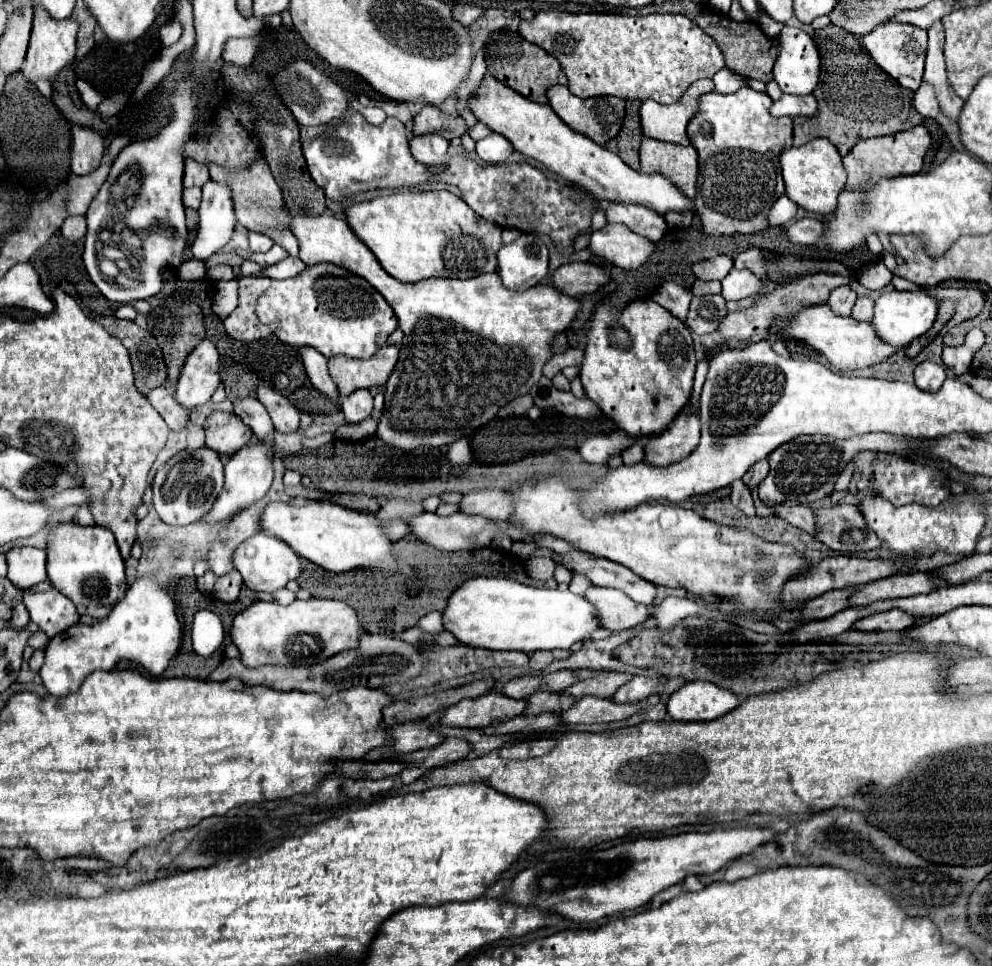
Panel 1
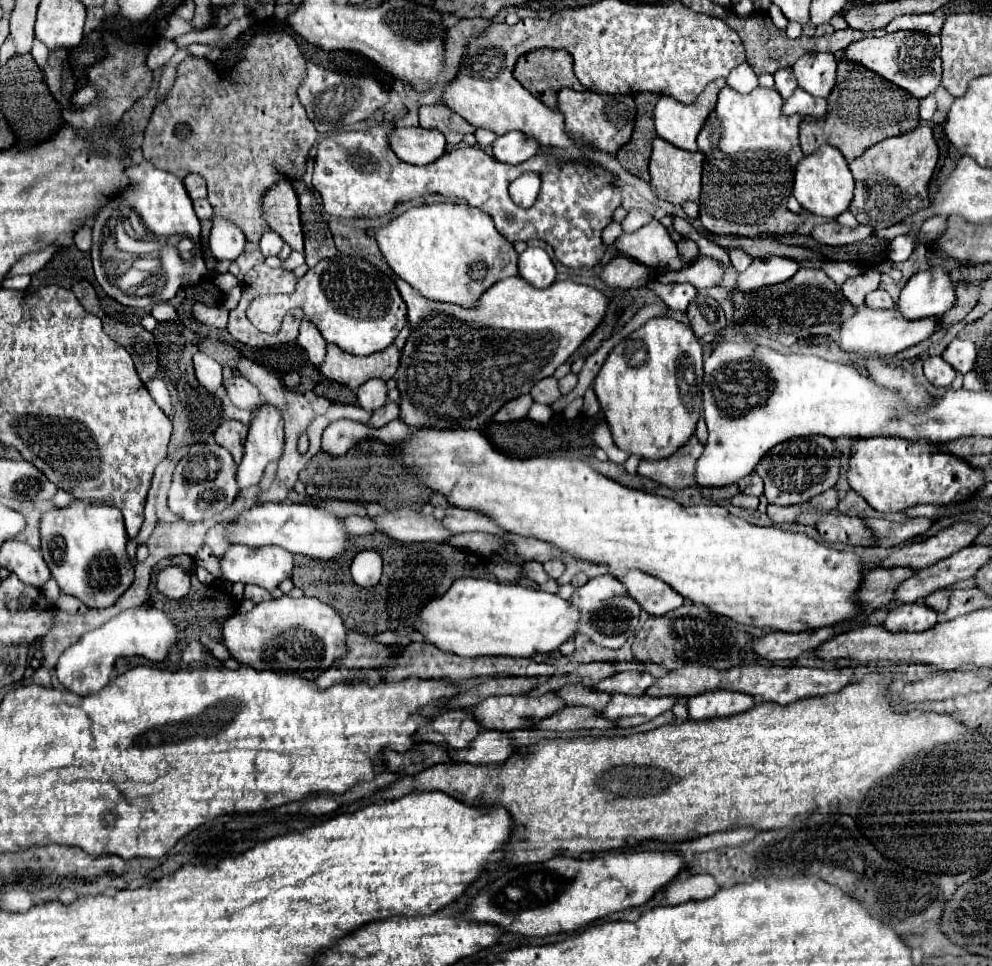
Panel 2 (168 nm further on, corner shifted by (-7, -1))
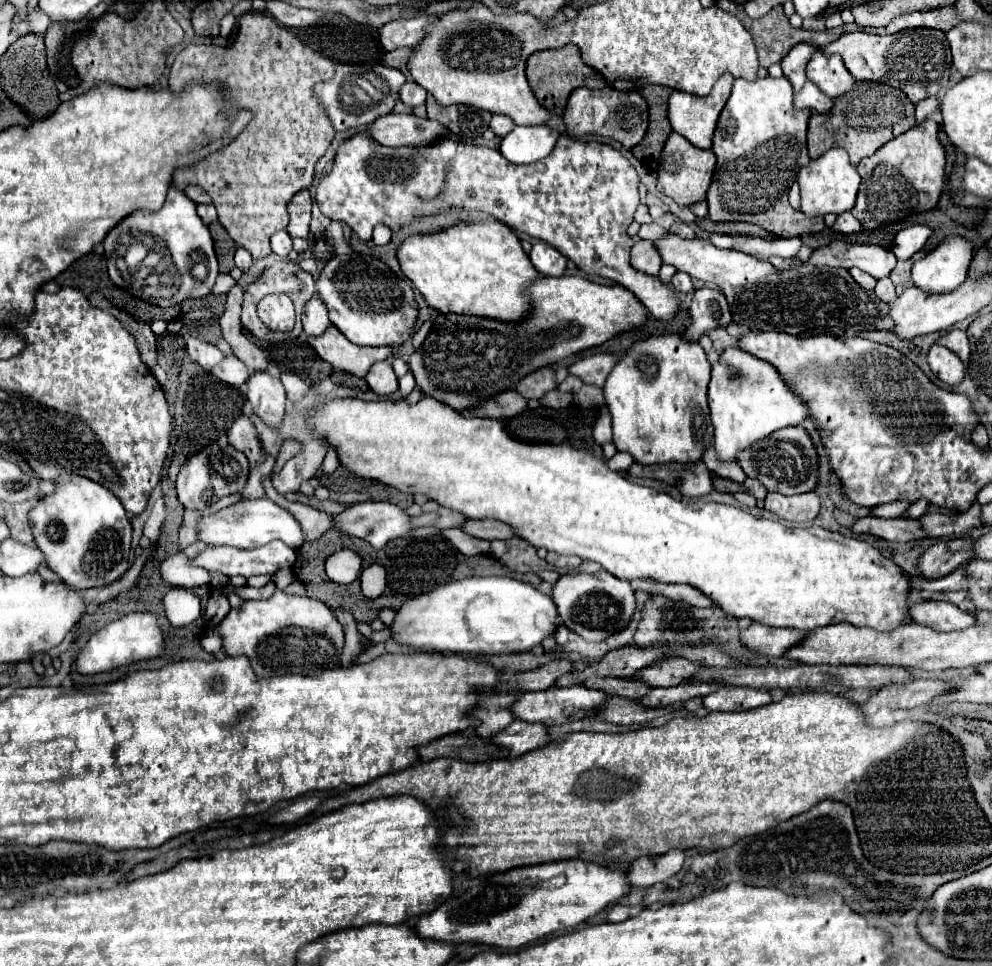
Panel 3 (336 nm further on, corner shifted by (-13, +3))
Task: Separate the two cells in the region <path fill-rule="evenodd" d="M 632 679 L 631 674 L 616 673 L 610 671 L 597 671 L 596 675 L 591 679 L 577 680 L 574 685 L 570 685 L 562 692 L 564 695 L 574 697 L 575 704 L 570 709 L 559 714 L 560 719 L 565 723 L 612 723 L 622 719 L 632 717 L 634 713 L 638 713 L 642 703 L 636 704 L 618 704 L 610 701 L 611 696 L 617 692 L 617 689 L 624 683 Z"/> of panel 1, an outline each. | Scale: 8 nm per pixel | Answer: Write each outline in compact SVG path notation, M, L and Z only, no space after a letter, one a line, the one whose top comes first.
M597 671L591 679L577 680L574 685L567 687L562 694L574 697L574 699L585 696L607 699L611 698L619 687L631 679L631 674Z
M580 697L570 709L559 714L565 723L612 723L638 713L642 703L618 704L610 698Z

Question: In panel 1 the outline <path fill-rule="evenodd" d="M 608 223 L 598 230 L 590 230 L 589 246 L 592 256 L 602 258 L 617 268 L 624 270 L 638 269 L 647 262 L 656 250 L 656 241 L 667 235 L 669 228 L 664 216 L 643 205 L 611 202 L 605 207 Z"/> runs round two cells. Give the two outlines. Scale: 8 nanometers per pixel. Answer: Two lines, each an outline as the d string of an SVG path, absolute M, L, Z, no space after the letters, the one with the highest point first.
M611 202L609 207L605 207L604 214L608 223L627 225L631 231L654 243L669 231L664 216L643 205Z
M606 223L602 229L589 233L587 249L592 256L605 259L620 269L638 269L656 250L654 242L621 223Z

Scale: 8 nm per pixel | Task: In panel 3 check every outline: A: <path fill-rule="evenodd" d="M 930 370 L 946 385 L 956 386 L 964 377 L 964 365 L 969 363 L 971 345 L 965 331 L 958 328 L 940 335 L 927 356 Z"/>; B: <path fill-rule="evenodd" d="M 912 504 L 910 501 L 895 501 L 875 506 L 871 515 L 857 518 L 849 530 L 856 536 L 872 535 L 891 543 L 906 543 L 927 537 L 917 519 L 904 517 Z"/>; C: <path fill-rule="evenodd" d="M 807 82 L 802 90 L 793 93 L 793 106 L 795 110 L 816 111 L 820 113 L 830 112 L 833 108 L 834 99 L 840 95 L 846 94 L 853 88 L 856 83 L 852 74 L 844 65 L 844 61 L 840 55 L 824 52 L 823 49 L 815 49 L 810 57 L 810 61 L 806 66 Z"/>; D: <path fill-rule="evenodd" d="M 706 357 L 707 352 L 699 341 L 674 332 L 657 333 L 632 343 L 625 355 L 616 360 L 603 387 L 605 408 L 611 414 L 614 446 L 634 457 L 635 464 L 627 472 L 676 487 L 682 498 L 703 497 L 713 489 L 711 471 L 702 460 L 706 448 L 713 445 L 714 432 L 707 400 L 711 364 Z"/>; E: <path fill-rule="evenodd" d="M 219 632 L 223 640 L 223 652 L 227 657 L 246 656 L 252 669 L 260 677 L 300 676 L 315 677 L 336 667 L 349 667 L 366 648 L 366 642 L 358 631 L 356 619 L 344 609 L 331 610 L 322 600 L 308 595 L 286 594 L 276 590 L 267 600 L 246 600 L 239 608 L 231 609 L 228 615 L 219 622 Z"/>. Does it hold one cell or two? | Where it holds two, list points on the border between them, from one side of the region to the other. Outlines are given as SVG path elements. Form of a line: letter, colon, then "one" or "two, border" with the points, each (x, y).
A: two, border (937, 344), (947, 347), (965, 364)
B: two, border (871, 515), (890, 518), (903, 517)
C: two, border (807, 81), (812, 81), (833, 99)
D: two, border (701, 460), (687, 463), (679, 461), (653, 464), (635, 462)
E: two, border (334, 611), (334, 615), (344, 635), (342, 650), (338, 657), (340, 665)

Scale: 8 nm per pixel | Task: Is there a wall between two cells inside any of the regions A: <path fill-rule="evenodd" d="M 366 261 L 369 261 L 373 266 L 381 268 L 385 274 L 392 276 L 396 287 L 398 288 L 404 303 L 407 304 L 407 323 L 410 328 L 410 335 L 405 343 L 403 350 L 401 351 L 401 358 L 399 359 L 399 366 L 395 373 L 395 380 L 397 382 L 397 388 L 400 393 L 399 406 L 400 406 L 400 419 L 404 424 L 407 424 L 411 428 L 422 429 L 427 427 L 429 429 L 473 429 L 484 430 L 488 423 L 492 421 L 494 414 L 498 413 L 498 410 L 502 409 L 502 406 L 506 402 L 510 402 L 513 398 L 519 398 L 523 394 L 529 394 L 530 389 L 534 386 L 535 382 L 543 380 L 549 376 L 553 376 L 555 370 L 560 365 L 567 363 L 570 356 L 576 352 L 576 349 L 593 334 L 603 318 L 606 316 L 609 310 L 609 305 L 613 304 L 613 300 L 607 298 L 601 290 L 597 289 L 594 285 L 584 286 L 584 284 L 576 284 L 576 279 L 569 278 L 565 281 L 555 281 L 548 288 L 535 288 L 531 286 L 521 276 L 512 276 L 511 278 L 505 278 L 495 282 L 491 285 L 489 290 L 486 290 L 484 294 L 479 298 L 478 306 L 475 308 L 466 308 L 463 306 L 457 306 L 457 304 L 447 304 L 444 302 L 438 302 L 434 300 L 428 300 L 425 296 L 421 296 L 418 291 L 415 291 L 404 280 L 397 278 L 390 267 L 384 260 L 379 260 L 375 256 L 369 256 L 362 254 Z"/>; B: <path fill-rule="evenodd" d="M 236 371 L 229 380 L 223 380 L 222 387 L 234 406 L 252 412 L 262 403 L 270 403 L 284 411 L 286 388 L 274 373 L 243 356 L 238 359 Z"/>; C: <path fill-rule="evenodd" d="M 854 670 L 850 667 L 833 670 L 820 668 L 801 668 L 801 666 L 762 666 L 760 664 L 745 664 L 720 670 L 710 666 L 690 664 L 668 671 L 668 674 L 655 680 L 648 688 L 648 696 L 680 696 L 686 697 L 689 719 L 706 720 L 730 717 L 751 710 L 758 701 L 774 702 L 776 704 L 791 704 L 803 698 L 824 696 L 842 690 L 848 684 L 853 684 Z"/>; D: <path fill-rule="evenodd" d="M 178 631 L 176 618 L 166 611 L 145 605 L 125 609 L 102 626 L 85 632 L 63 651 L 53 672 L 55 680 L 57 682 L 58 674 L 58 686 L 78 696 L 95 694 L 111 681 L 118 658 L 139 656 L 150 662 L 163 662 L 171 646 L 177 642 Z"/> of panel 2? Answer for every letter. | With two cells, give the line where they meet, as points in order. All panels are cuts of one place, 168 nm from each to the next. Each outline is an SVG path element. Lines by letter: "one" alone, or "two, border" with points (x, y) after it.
A: one
B: two, border (237, 373), (243, 375), (257, 389), (263, 402)
C: two, border (688, 699), (692, 695), (703, 691), (722, 688), (749, 693), (758, 700)
D: one

